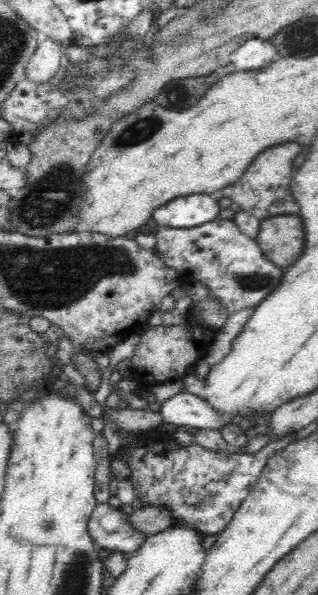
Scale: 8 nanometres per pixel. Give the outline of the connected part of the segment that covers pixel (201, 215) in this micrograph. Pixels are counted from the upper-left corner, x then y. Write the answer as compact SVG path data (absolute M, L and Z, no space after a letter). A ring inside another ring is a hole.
M190 194L167 201L153 210L151 218L161 227L174 229L193 228L211 222L220 211L217 200L208 194Z

